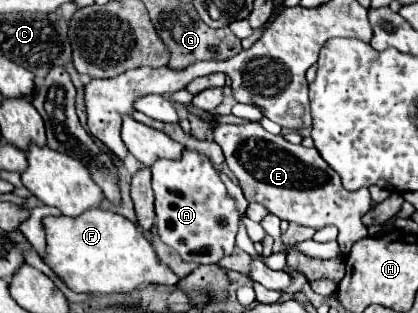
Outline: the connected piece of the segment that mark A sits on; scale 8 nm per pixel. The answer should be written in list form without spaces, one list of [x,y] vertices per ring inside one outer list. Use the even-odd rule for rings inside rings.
[[[183,149],[181,159],[177,161],[155,161],[151,173],[157,215],[155,225],[161,241],[175,249],[183,261],[201,265],[217,263],[221,257],[231,255],[239,227],[239,213],[209,157],[195,149]]]

